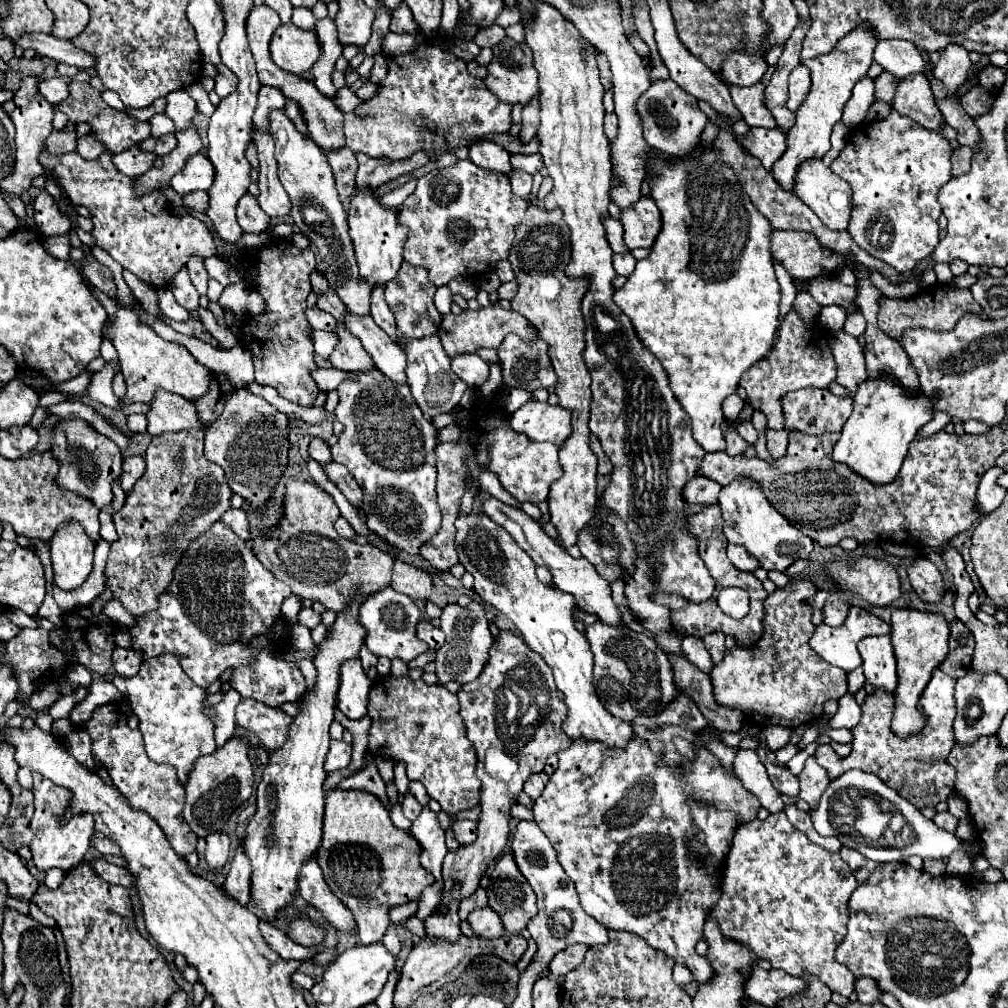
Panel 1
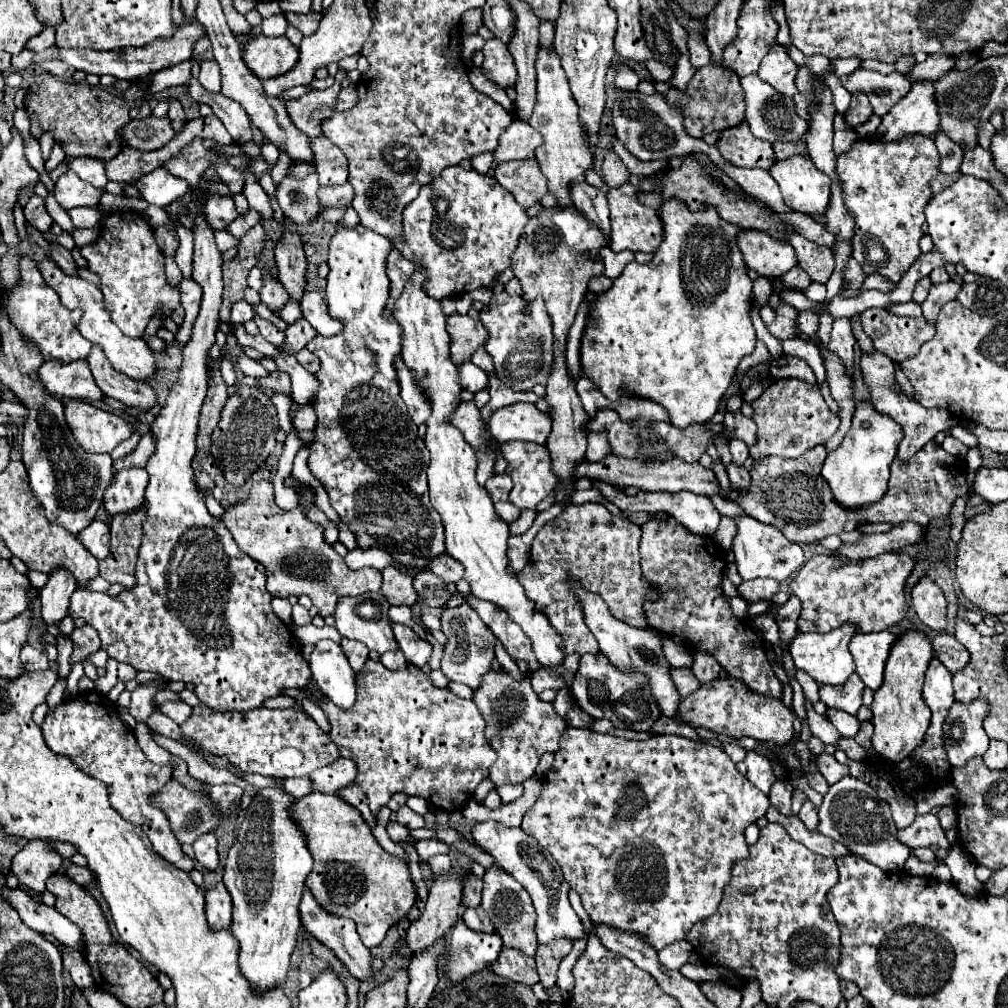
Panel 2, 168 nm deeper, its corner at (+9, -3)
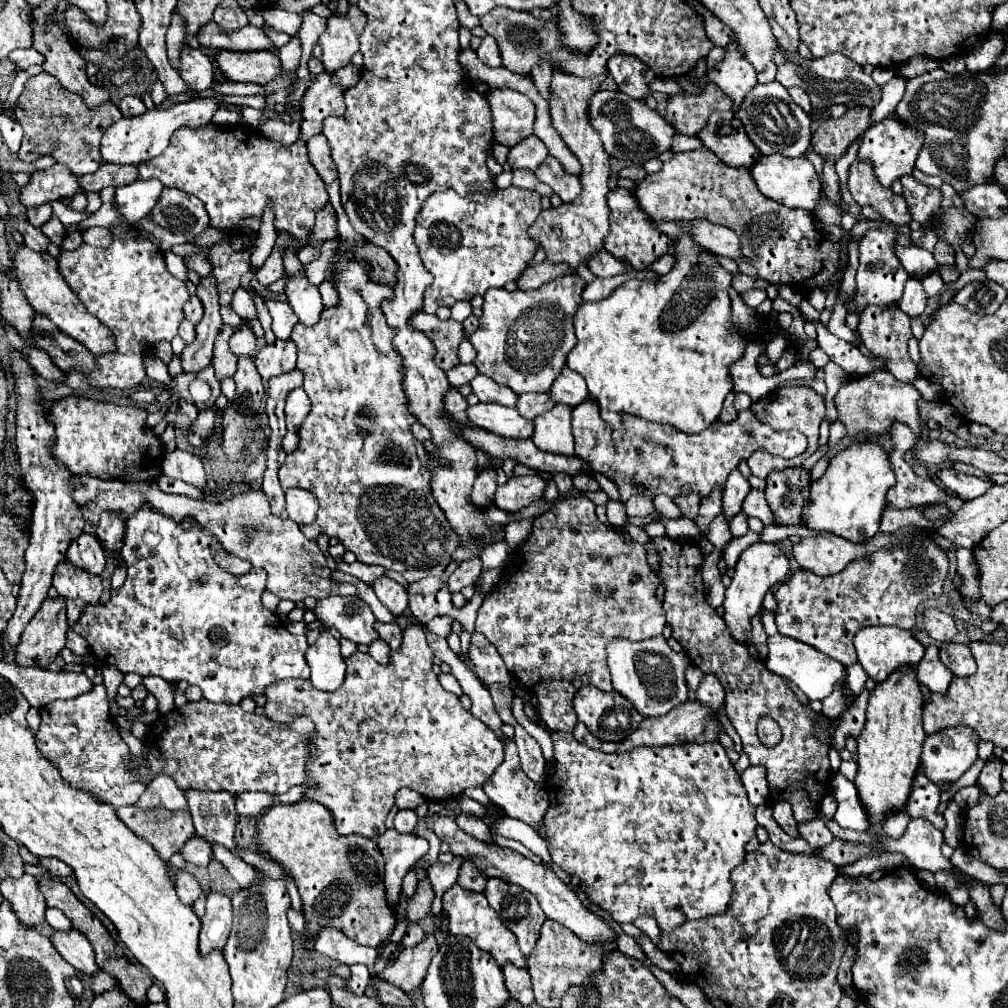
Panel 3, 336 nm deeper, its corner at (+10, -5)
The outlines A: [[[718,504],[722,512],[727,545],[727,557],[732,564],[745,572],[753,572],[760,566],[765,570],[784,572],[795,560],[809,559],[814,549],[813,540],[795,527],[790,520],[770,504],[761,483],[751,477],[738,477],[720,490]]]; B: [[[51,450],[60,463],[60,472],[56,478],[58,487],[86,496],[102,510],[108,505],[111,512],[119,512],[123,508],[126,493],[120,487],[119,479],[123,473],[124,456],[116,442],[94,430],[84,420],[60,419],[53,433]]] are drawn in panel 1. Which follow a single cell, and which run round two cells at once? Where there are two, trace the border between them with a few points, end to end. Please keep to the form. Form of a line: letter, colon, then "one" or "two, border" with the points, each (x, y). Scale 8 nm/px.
A: two, border (728, 543), (732, 542), (742, 546), (760, 565)
B: two, border (118, 482), (113, 485), (113, 496), (110, 504)

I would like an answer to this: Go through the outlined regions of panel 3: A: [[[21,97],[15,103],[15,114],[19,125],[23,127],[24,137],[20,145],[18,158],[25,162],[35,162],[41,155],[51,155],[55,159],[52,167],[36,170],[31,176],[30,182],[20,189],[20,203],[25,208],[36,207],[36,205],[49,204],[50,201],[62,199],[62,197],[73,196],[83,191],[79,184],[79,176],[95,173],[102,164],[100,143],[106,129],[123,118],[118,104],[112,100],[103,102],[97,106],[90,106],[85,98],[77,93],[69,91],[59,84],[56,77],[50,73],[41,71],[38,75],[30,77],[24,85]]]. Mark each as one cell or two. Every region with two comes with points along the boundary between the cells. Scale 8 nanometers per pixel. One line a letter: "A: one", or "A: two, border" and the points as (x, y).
A: two, border (55, 162), (65, 164), (78, 176)

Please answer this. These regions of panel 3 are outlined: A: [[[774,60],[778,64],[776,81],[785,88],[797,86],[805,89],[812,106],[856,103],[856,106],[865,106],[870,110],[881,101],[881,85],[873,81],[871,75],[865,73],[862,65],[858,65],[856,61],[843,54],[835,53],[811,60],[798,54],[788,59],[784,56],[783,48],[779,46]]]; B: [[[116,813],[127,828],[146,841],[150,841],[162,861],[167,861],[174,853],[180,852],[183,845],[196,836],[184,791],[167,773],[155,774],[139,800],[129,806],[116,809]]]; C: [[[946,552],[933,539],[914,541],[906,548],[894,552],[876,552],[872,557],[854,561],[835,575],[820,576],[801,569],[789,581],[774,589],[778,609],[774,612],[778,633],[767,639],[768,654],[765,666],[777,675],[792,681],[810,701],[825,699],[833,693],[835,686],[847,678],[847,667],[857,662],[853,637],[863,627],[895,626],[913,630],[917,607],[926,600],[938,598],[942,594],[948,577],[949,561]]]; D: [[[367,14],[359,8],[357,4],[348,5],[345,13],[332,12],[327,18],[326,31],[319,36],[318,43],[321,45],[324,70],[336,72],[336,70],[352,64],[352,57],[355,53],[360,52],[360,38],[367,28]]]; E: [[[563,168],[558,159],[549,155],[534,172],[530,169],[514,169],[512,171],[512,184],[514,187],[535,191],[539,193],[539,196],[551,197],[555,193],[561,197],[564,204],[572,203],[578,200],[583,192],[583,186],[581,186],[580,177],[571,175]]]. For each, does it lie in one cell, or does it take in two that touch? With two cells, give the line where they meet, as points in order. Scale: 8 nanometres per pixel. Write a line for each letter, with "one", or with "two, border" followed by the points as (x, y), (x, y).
A: one
B: two, border (134, 803), (141, 807), (162, 805), (172, 809), (187, 810)
C: two, border (778, 633), (811, 644), (828, 656), (838, 660), (845, 668)
D: one
E: two, border (534, 171), (534, 174), (554, 192)

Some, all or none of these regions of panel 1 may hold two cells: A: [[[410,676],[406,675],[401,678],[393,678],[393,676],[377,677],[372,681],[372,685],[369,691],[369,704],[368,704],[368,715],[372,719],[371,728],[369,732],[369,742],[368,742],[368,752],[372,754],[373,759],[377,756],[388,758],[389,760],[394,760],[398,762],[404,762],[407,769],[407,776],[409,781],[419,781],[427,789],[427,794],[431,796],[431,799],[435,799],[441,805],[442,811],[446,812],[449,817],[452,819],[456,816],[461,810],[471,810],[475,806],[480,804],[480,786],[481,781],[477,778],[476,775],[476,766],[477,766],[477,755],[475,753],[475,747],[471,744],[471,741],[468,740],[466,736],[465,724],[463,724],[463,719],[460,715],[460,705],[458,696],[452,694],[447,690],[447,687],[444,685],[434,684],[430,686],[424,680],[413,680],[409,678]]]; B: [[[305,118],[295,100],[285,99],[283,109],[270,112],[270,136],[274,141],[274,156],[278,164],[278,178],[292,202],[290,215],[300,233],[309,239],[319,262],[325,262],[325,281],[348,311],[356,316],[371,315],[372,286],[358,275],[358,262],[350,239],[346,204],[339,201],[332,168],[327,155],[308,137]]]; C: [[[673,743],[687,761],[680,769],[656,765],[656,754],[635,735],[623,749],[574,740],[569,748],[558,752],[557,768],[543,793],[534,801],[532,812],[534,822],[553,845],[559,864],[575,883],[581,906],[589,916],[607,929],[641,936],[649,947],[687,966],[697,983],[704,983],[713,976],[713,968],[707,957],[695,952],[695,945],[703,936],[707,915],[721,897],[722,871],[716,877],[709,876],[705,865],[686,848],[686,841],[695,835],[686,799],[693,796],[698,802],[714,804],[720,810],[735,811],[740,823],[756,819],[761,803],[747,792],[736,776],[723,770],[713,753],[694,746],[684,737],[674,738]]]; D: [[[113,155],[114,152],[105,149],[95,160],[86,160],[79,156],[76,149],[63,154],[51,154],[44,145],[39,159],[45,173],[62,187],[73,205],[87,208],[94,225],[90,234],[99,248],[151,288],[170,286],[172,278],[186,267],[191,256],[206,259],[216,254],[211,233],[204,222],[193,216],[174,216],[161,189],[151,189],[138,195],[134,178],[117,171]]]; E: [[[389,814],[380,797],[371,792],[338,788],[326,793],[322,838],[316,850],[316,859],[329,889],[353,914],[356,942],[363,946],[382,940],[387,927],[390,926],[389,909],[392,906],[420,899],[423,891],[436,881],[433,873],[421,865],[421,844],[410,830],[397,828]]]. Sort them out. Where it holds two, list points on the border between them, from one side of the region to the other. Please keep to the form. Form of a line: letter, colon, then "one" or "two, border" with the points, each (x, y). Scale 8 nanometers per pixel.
A: one
B: two, border (282, 109), (284, 114), (307, 137)
C: one
D: one
E: one

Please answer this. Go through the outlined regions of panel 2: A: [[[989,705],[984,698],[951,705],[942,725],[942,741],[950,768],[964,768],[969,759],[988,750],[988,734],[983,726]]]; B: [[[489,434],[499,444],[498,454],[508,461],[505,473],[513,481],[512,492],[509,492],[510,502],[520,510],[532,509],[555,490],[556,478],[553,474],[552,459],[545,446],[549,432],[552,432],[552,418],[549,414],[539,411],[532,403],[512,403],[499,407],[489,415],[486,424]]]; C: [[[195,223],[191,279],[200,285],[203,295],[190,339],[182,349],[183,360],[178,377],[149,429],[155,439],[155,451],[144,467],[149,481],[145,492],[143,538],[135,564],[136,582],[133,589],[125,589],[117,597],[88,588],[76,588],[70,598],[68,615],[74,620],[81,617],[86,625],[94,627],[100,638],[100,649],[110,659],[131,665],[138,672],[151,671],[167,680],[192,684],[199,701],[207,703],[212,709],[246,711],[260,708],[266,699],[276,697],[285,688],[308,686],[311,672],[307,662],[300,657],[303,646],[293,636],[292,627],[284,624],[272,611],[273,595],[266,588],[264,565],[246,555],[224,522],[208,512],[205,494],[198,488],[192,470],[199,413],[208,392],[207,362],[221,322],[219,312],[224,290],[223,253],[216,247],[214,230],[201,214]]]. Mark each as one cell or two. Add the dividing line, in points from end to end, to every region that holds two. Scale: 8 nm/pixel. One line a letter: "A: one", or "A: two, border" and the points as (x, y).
A: one
B: two, border (499, 444), (510, 440), (544, 444)
C: one

